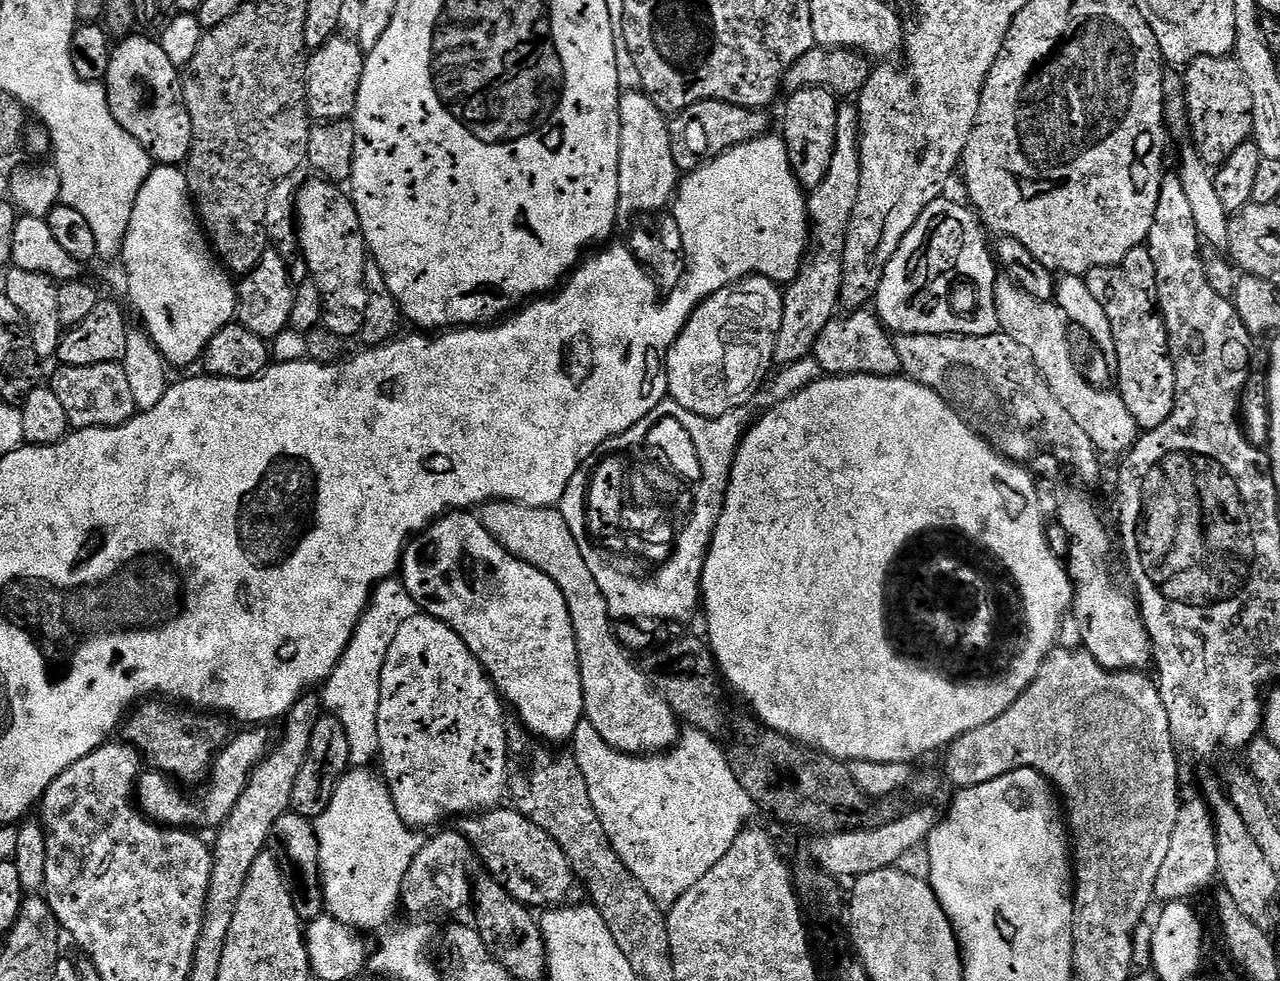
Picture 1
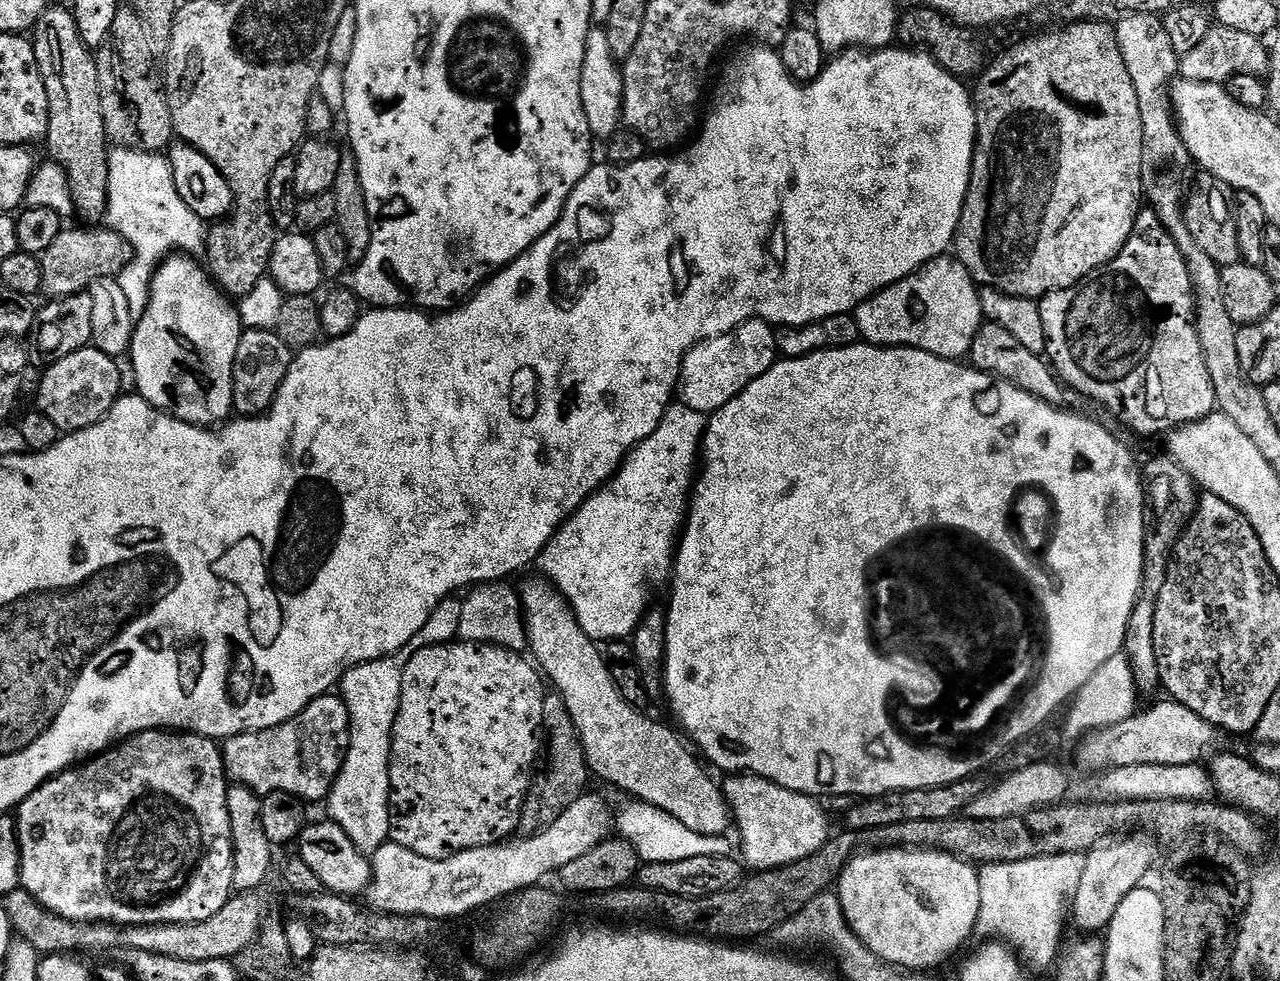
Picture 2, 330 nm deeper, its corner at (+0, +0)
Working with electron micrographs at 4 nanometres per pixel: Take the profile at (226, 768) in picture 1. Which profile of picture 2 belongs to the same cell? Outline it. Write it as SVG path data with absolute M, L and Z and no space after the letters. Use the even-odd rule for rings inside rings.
M336 694L319 696L306 706L292 720L267 728L261 732L243 732L229 736L223 741L224 770L232 784L241 784L265 798L275 792L285 792L303 802L310 800L327 801L334 782L344 765L350 746L350 714L346 702Z

